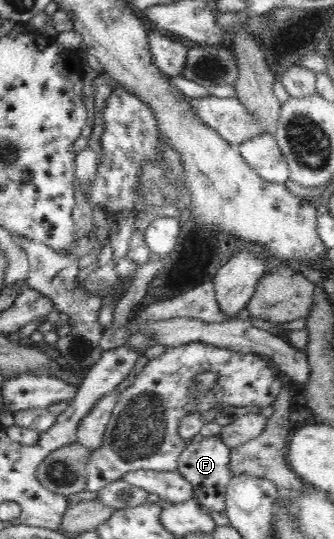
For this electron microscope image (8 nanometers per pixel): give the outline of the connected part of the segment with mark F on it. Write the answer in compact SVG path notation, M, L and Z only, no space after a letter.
M221 435L204 438L200 443L188 442L180 457L177 471L192 484L195 497L206 510L221 512L225 509L225 495L232 474L230 472L231 450L222 441Z

